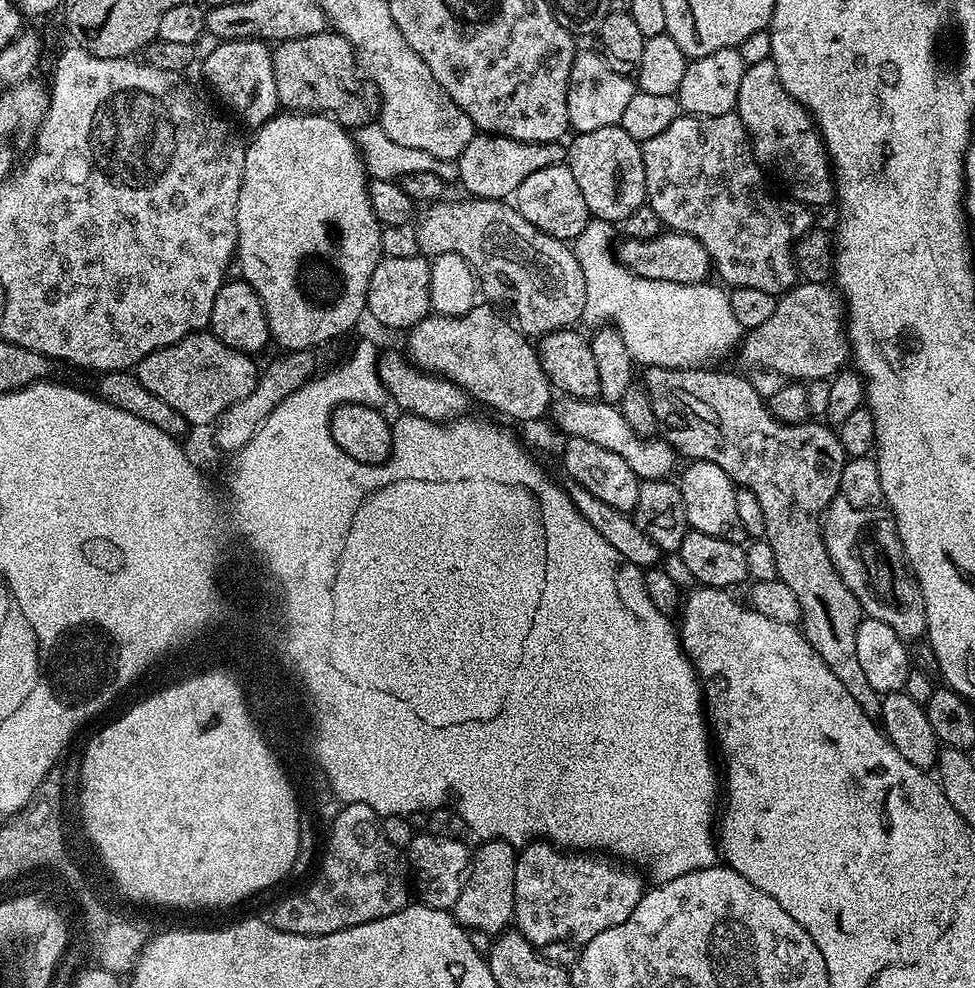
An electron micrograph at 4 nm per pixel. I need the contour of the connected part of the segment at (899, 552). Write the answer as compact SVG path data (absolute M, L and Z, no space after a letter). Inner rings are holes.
M837 495L822 517L822 531L830 562L834 562L834 570L838 570L850 594L858 598L861 613L886 622L886 626L905 642L919 641L928 630L926 602L908 566L908 559L904 557L896 519L883 507L859 508L846 502L844 496Z

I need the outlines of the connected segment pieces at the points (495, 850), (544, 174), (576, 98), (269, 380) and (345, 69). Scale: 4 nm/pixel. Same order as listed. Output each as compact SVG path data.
M485 840L481 848L471 853L467 876L461 886L461 893L454 907L454 919L465 929L484 930L499 934L513 923L514 870L517 849L504 840Z
M567 163L546 166L546 170L534 170L534 174L530 174L530 178L525 178L522 186L518 186L514 194L514 207L522 214L522 218L526 218L526 222L530 222L530 226L550 234L555 240L565 242L575 242L578 234L586 230L590 219L586 198L582 198L582 190L578 190L578 182L574 179L574 174L570 174Z
M577 51L568 83L568 123L576 132L619 124L633 93L633 81L621 72L615 72L599 51Z
M285 351L268 369L259 373L256 389L242 402L236 402L228 407L222 415L216 419L211 429L212 440L225 454L233 454L244 448L250 438L260 429L261 424L272 411L283 402L290 393L297 392L302 385L307 384L313 376L317 375L316 360L311 351L289 352Z
M325 30L310 34L310 38L281 40L272 48L274 66L274 86L278 90L280 108L296 114L323 114L349 130L355 130L373 123L380 115L380 95L375 84L362 75L356 58L356 50L350 46L346 37L335 30Z

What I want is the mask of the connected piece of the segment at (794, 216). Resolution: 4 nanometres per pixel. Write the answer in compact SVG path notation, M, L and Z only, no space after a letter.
M735 111L718 114L717 116L690 116L680 114L676 120L670 122L666 130L644 141L642 144L642 162L646 166L646 194L648 195L646 204L653 208L654 213L657 214L665 229L673 232L681 232L690 238L698 238L698 242L702 242L702 246L706 246L706 250L712 259L715 275L720 275L725 280L723 283L729 289L749 288L750 290L766 290L766 294L779 297L781 294L796 287L798 273L796 270L794 249L797 240L801 236L813 231L813 209L807 204L801 204L799 200L793 198L791 195L788 195L789 197L775 196L768 189L768 184L764 181L764 175L766 175L765 169L756 160L756 155L752 149L752 138L749 136L746 126L742 122L742 118L736 115Z

